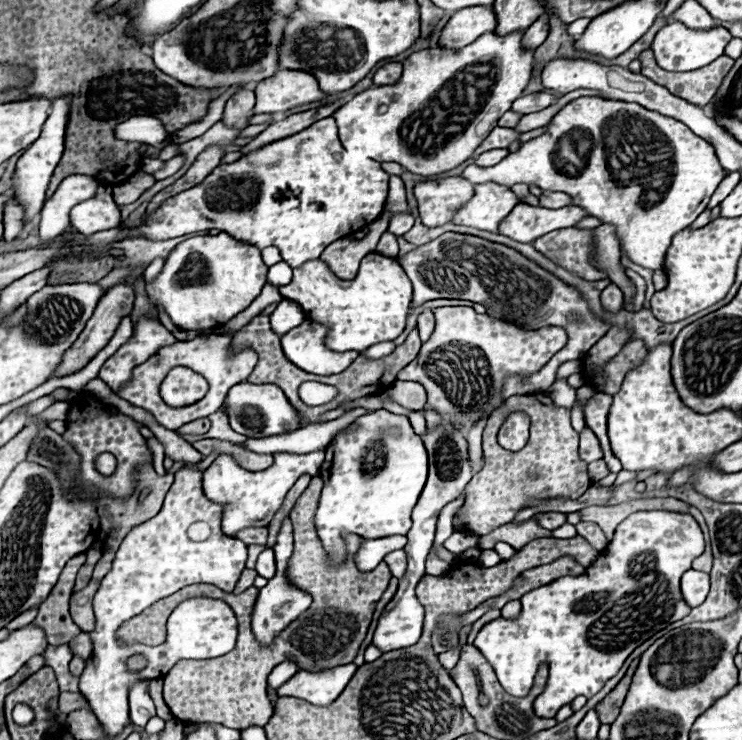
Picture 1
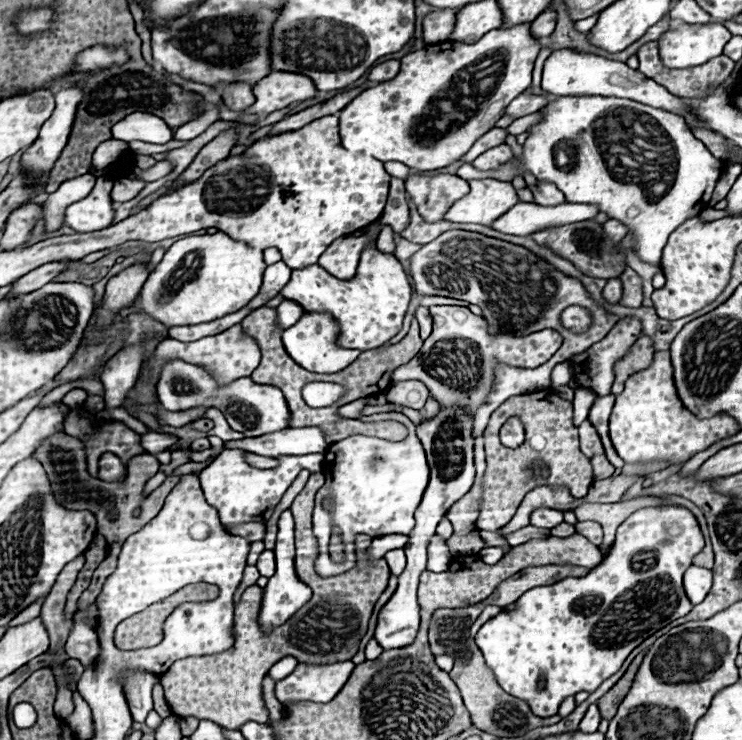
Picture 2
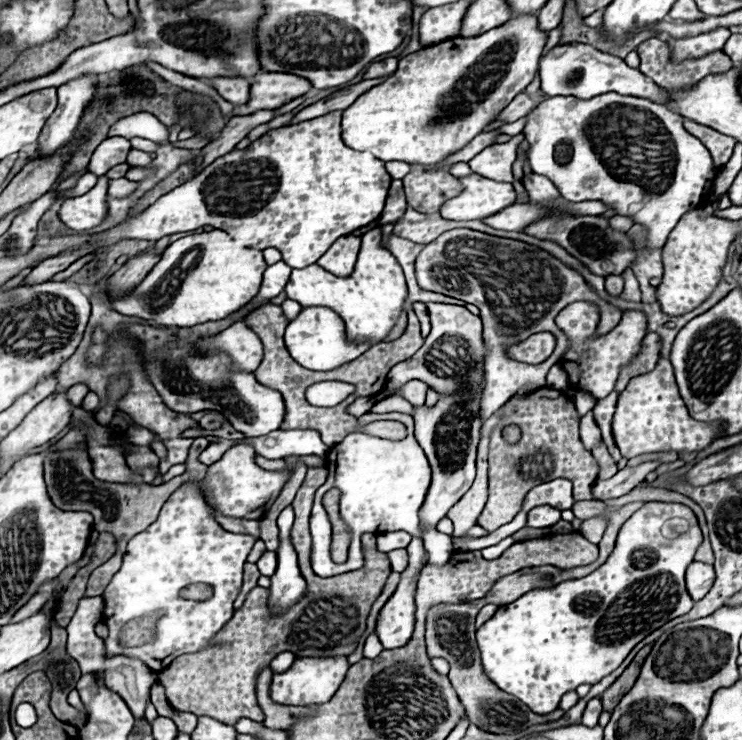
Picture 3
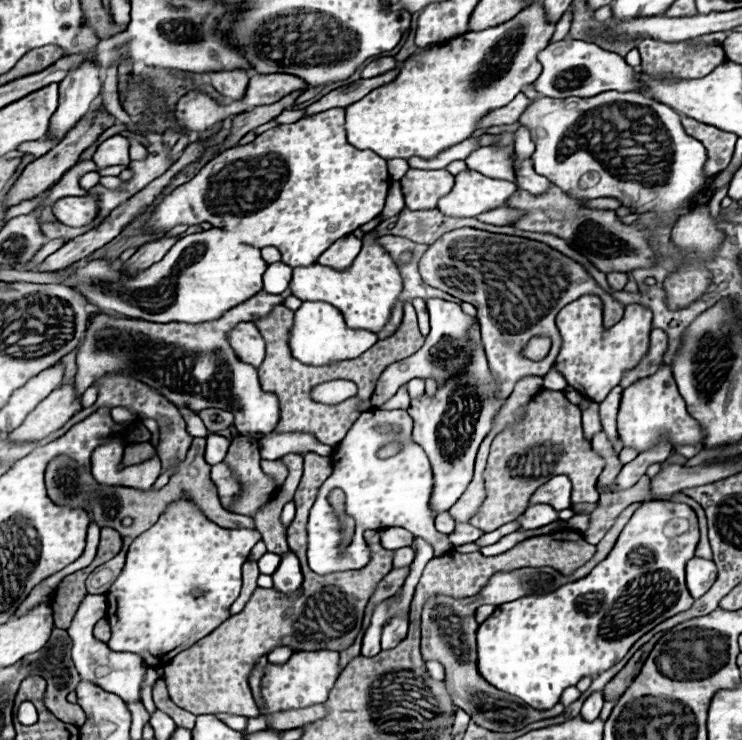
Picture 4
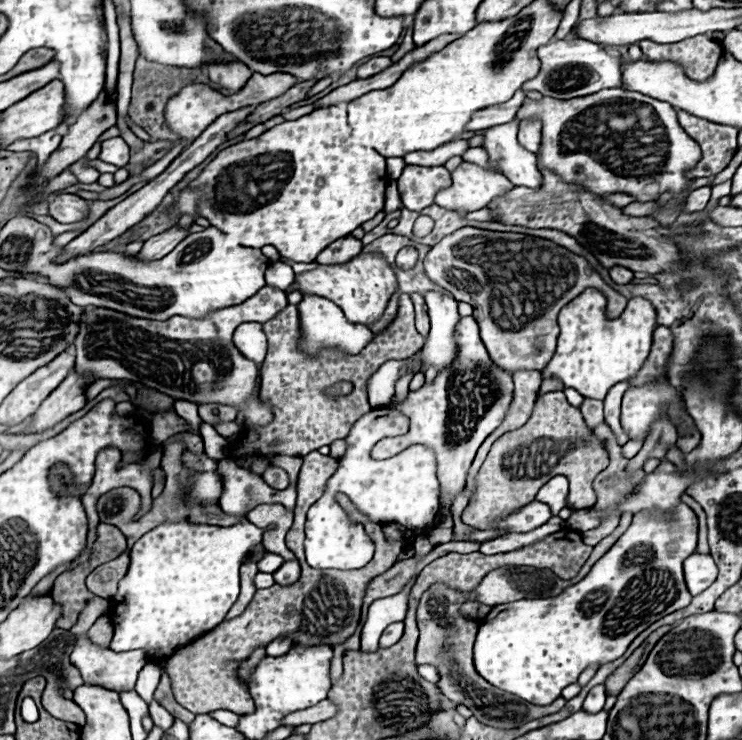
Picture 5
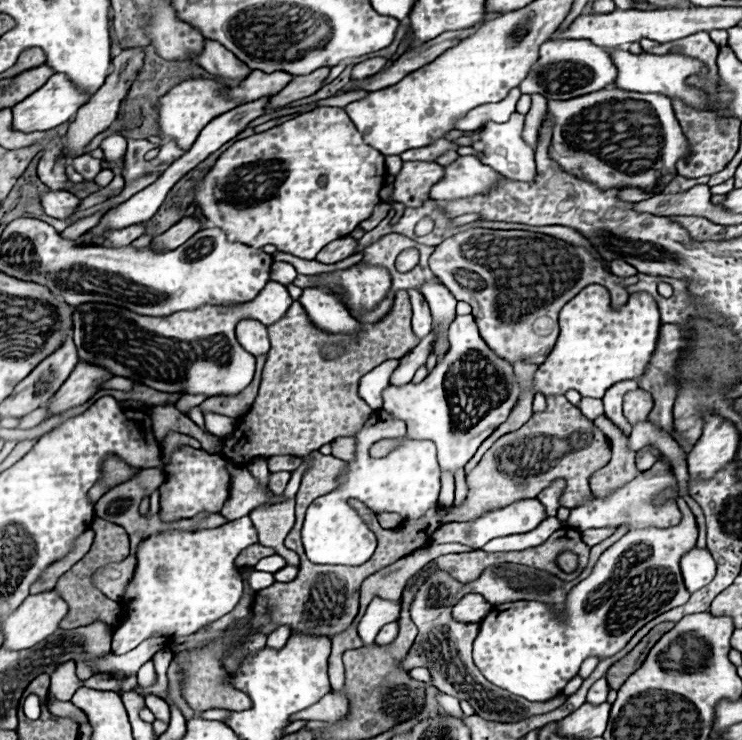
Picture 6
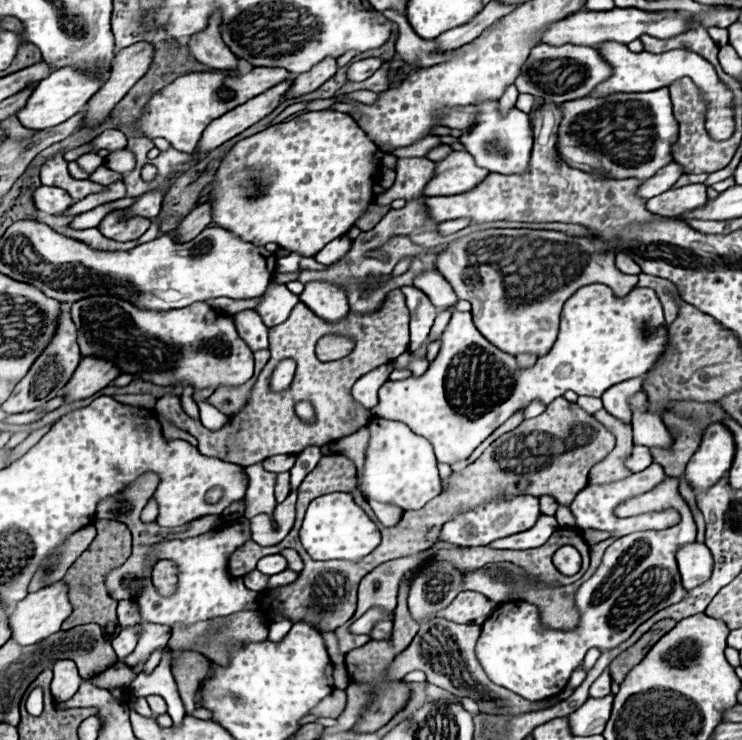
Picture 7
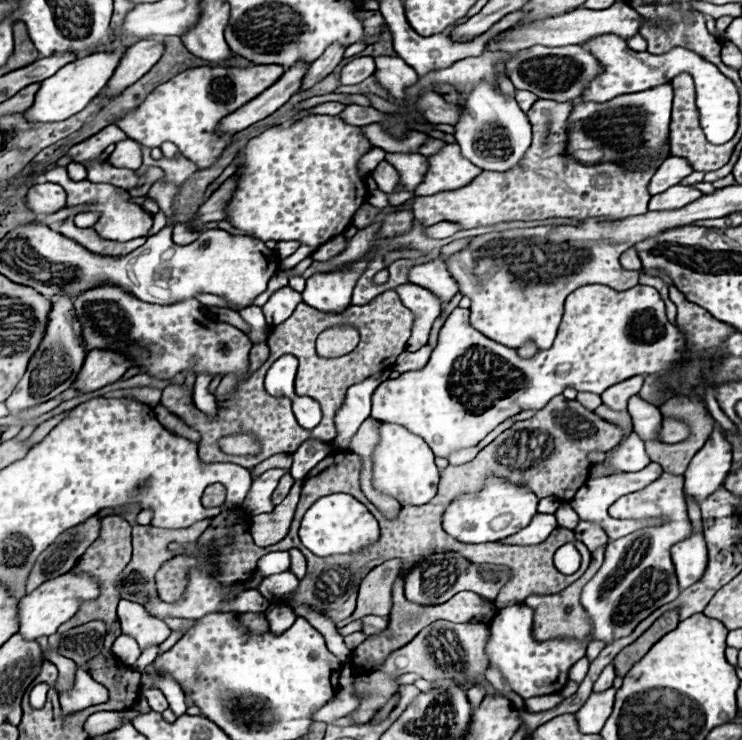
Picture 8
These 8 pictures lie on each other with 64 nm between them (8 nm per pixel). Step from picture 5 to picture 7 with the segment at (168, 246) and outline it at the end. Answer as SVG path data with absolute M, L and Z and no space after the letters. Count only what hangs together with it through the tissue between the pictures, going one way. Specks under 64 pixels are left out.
M204 202L204 204L198 204L198 206L184 218L184 222L182 222L176 230L172 230L170 234L176 236L176 242L178 242L178 244L180 244L180 242L188 242L188 240L192 240L198 232L202 232L210 222L212 222L212 204Z

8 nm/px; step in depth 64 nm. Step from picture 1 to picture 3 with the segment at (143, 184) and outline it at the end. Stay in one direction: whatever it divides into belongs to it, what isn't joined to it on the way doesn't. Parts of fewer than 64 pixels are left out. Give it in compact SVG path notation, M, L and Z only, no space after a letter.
M108 180L108 194L110 196L128 196L130 192L134 192L136 184L130 182L130 180Z

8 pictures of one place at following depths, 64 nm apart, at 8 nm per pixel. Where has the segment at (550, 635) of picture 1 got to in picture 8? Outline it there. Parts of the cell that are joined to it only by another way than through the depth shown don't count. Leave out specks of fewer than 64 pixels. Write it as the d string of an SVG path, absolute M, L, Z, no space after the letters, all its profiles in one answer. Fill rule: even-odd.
M664 472L658 480L646 488L622 496L610 506L612 518L622 520L646 520L660 518L660 526L650 526L636 530L628 536L608 542L604 550L604 564L596 576L582 590L582 606L594 620L594 640L604 640L606 644L628 636L644 616L652 614L656 608L676 600L680 588L674 574L674 564L670 558L672 544L684 540L692 532L692 524L686 512L686 500L682 492L684 476ZM526 604L498 610L498 616L494 616L490 624L492 636L486 646L490 664L500 668L508 684L522 698L560 692L564 684L568 682L568 670L572 668L572 664L586 654L586 646L582 646L576 640L536 642L532 636L532 616L534 616L534 610L528 608Z

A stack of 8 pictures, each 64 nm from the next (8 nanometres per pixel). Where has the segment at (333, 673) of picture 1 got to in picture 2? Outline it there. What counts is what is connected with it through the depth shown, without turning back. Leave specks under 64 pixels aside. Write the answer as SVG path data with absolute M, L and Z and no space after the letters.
M298 662L296 670L286 678L276 682L274 694L280 702L330 702L340 688L346 684L354 664L336 662L336 664L304 664Z

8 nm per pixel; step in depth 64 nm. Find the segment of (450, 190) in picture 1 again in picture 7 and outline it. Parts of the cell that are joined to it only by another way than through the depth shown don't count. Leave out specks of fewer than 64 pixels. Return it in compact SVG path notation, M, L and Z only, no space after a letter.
M398 158L396 162L396 182L384 194L376 194L374 204L388 206L396 198L414 200L422 198L426 182L434 176L434 162L428 158Z

